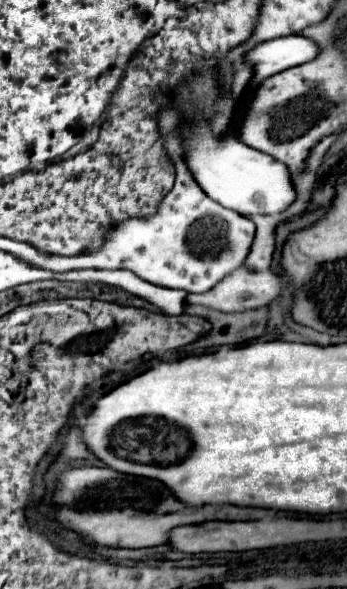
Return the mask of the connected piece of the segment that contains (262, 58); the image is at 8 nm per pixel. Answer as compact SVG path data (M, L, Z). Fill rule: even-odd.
M302 34L276 38L276 40L258 44L246 56L246 60L250 60L256 70L252 86L258 86L262 80L266 80L278 72L284 72L286 68L294 68L298 64L306 64L306 62L314 60L314 56L318 56L318 52L320 52L320 48Z

